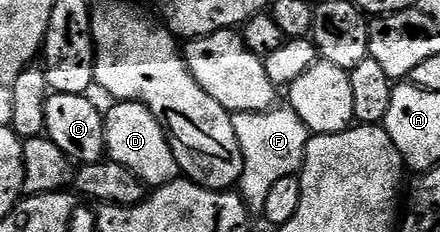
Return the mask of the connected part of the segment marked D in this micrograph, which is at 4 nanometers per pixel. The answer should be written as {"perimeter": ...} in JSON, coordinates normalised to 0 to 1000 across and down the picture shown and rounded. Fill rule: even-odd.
{"perimeter":[[[264,435],[255,466],[236,478],[236,569],[241,573],[241,668],[248,690],[286,728],[323,776],[339,810],[375,806],[398,772],[411,767],[414,741],[395,677],[395,642],[386,642],[382,582],[373,539],[341,487],[327,444]]]}

